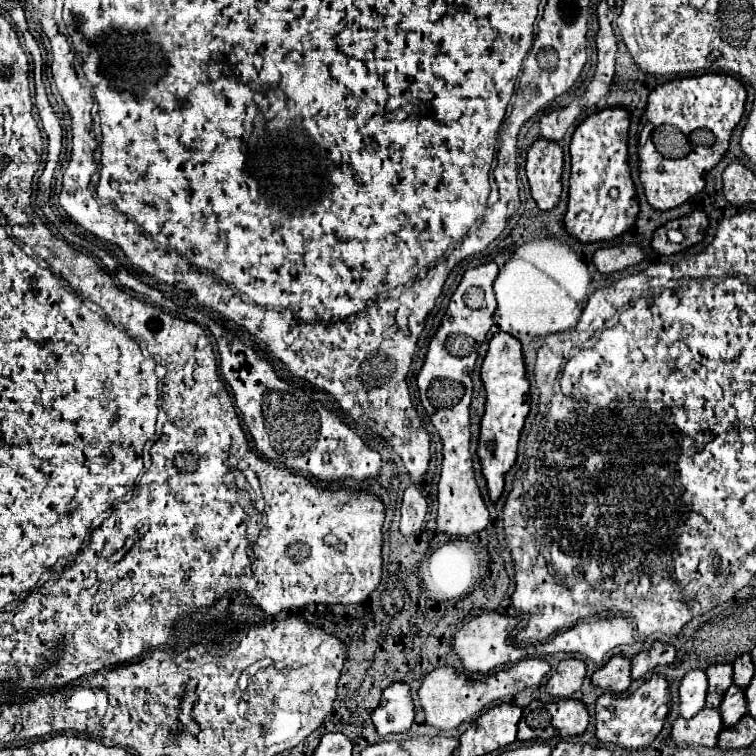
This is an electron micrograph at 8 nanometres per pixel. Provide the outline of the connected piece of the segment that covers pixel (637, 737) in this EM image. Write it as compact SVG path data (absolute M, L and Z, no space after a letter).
M653 675L629 697L617 697L613 693L605 693L597 699L597 739L603 745L621 745L631 751L645 747L653 743L653 739L663 729L669 705L671 705L671 691L663 675Z

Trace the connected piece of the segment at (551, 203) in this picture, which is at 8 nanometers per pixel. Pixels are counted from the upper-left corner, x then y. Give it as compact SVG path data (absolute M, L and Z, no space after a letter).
M539 139L527 153L527 179L539 209L551 211L561 197L563 151L559 143Z

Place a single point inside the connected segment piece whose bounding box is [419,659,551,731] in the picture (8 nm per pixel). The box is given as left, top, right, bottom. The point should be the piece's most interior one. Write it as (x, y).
(448, 698)

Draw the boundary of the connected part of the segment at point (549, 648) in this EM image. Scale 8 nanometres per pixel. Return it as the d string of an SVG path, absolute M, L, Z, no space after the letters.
M627 617L599 619L591 622L579 621L569 631L557 635L553 641L540 646L543 654L575 653L575 657L591 659L601 663L603 657L619 647L633 641L633 625Z

